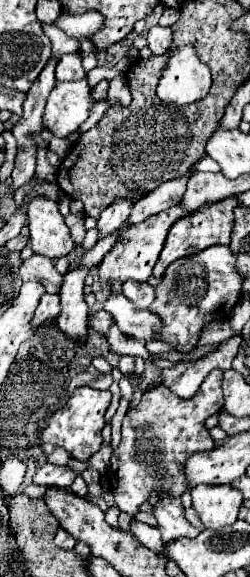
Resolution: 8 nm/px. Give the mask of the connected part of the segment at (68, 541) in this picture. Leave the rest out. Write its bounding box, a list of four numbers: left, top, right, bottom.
[55,528,77,550]

